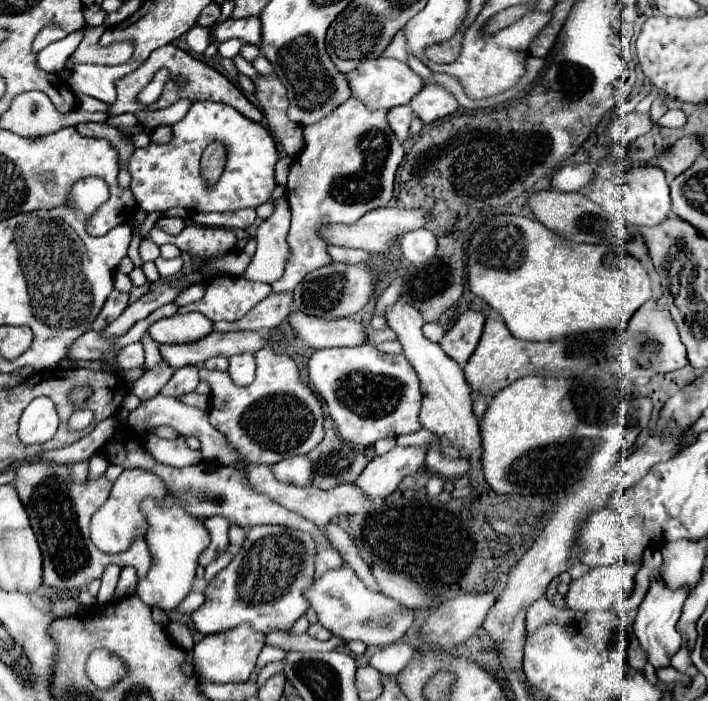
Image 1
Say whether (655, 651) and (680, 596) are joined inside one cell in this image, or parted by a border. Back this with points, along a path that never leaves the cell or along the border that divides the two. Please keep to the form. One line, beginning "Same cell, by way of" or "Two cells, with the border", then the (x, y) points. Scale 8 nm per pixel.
Same cell, by way of (651, 637)

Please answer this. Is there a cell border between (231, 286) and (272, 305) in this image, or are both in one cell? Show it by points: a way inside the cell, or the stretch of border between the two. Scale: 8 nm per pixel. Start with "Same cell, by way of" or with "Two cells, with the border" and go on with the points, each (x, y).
Two cells, with the border (213, 322), (239, 321), (242, 317), (247, 316), (253, 308), (256, 308), (256, 305), (259, 305), (260, 301), (263, 301), (273, 290)

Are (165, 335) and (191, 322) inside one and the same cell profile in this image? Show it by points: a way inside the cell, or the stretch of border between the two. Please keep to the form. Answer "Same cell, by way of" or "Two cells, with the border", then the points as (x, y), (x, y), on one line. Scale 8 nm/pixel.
Same cell, by way of (178, 329)

